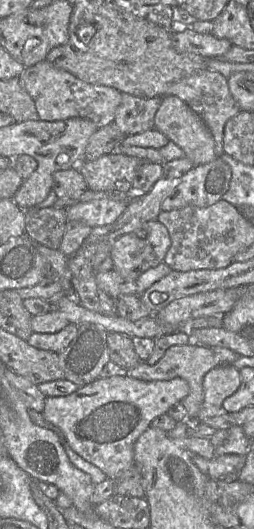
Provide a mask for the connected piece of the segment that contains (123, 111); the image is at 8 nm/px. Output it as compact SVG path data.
M122 93L113 123L125 136L138 134L154 128L155 114L162 97L141 98Z

